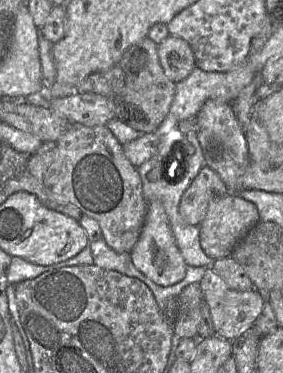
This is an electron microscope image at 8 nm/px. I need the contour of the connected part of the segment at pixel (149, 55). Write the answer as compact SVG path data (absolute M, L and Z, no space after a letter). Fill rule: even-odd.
M148 36L129 47L120 60L104 72L88 75L76 93L94 93L108 97L116 109L116 118L139 132L150 133L167 116L176 93L176 83L164 73L158 56L158 44Z

